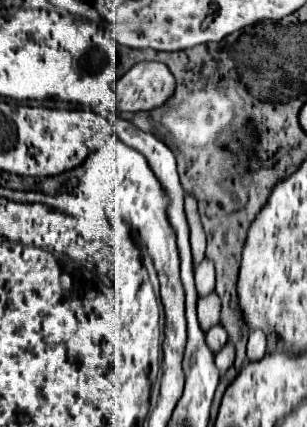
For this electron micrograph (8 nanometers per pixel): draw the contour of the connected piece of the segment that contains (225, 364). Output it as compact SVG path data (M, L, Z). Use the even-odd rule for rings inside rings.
M226 343L226 345L216 353L214 363L216 363L218 371L224 375L224 373L226 373L226 369L230 367L230 363L234 363L234 349L230 347L230 343Z

